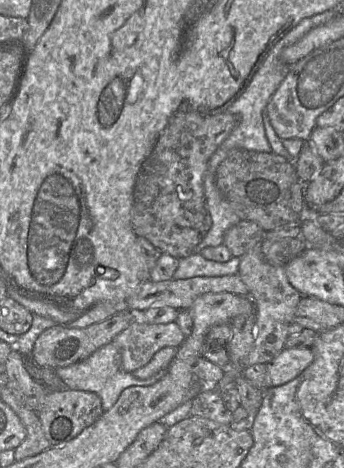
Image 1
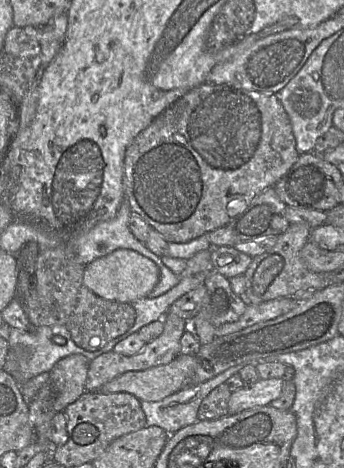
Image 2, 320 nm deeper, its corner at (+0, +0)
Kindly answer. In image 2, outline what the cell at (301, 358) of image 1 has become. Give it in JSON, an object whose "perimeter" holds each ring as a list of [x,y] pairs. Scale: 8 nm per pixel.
{"perimeter":[[[284,378],[259,379],[253,385],[244,385],[233,392],[228,401],[229,414],[237,414],[254,407],[270,405],[284,387]]]}

